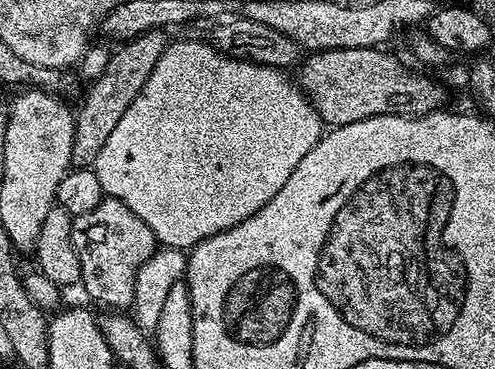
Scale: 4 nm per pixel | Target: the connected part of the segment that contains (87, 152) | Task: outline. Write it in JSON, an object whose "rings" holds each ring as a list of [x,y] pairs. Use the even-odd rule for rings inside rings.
{"rings":[[[163,29],[149,30],[137,38],[126,40],[117,51],[110,54],[104,73],[95,79],[81,105],[78,106],[74,123],[75,141],[72,142],[72,159],[74,168],[90,168],[96,161],[99,150],[107,143],[112,130],[118,125],[124,113],[131,107],[131,102],[139,95],[143,85],[151,75],[155,62],[159,61],[169,44],[169,37]]]}

